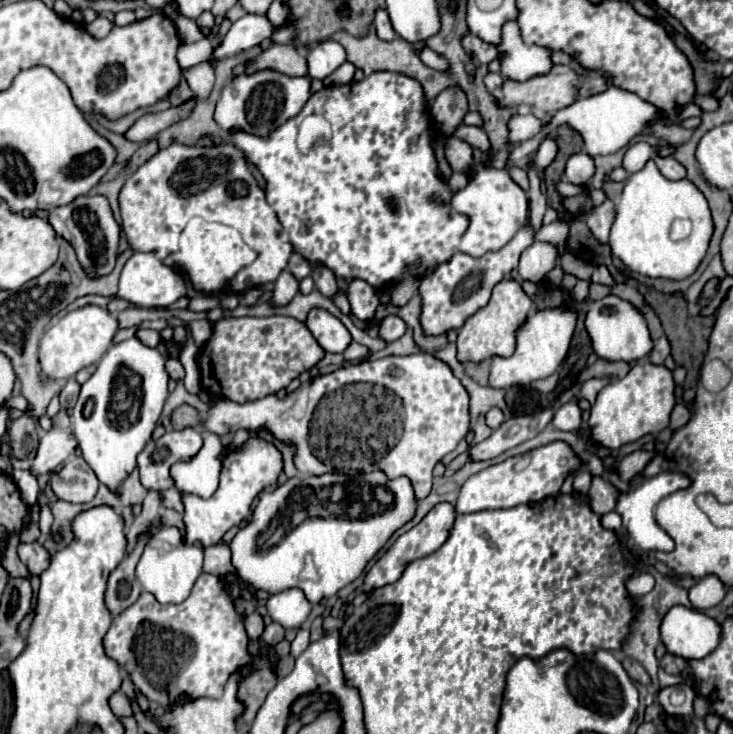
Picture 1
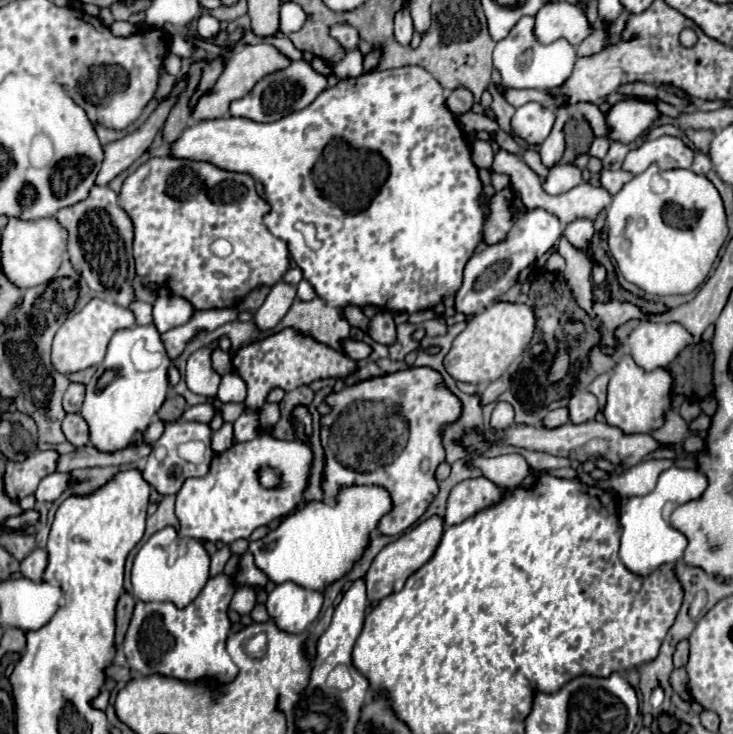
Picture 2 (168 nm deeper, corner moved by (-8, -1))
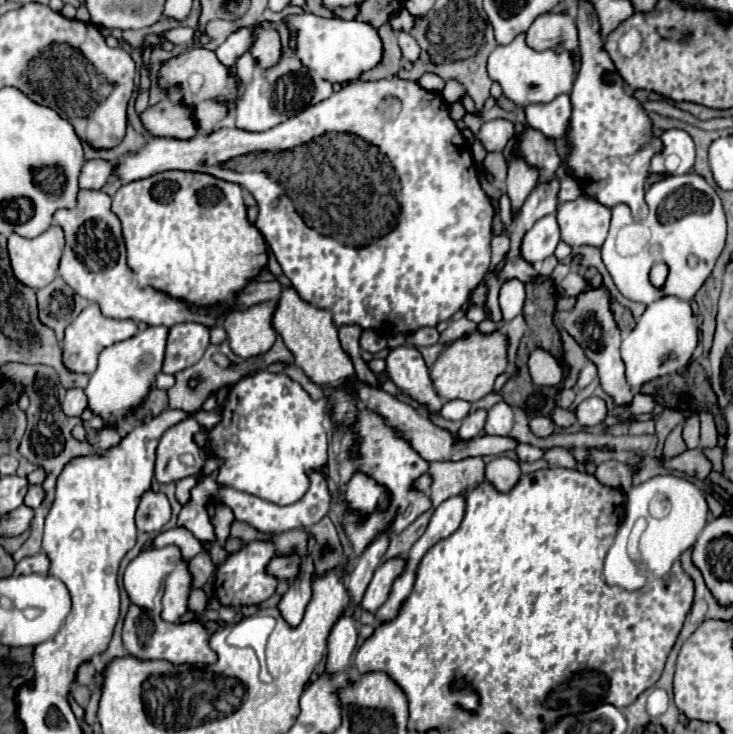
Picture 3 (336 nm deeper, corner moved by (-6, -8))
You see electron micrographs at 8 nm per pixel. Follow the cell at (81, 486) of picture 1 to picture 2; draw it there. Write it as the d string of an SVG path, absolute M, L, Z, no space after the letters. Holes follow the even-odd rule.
M50 473L40 481L38 489L34 491L34 497L36 501L56 501L66 487L68 487L68 473Z

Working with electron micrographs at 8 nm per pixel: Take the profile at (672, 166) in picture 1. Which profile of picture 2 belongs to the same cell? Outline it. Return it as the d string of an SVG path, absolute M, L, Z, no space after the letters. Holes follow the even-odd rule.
M664 135L658 139L646 139L638 147L630 149L622 169L638 175L646 171L652 163L660 169L688 169L692 165L694 151L680 139L672 135Z

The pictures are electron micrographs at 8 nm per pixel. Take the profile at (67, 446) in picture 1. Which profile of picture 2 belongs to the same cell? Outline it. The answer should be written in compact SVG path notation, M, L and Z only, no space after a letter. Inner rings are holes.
M40 451L30 455L28 459L14 463L5 463L4 491L12 501L20 501L26 495L32 495L46 475L56 469L58 453L56 451Z

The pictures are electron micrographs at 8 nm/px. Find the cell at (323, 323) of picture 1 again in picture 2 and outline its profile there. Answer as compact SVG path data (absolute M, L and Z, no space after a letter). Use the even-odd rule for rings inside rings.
M348 339L348 343L344 343L344 351L346 351L346 355L350 355L352 359L358 361L358 359L366 359L372 353L372 347L366 345L366 343Z

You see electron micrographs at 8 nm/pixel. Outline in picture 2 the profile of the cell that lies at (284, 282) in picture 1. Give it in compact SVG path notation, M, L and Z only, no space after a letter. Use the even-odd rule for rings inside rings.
M278 281L270 289L270 293L268 293L266 301L262 303L262 307L254 311L252 319L254 319L256 327L260 331L268 331L268 329L276 327L278 321L288 313L294 297L296 297L296 287L292 287L284 281Z

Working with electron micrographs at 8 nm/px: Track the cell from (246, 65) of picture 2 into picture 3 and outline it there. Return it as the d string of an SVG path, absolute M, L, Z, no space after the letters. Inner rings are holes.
M178 94L166 96L156 106L146 108L142 112L142 122L154 136L188 140L198 134L198 126L194 126L194 110L190 110Z

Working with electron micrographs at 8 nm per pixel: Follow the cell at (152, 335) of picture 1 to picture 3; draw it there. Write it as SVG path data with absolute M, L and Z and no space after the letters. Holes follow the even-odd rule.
M182 322L182 326L172 326L162 372L176 374L192 366L202 358L208 344L210 330L206 330L206 326L198 326L198 322Z

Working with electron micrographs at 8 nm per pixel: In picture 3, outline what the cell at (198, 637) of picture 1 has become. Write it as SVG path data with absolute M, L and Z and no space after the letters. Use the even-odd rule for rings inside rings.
M130 606L128 616L124 620L124 630L122 630L122 640L124 648L128 654L134 654L134 658L146 658L146 660L168 660L174 666L180 664L214 664L216 654L210 650L210 634L200 618L188 620L188 622L178 622L170 624L164 622L160 616L162 608L154 610L142 610L140 606Z

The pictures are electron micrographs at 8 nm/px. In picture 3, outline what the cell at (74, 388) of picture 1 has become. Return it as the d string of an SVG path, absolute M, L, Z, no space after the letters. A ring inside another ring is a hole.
M70 388L62 402L62 410L66 416L80 416L86 410L86 394L82 388Z

